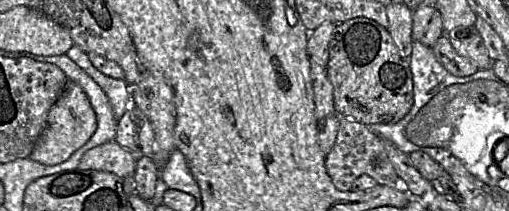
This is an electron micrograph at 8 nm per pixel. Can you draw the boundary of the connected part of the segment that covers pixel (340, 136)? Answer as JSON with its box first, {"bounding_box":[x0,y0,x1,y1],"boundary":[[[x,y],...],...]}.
{"bounding_box":[326,117,399,191],"boundary":[[[340,117],[340,125],[335,144],[326,155],[326,170],[335,185],[341,191],[349,191],[352,183],[361,175],[372,177],[378,185],[399,186],[399,177],[388,158],[385,141],[372,133],[367,126]]]}

